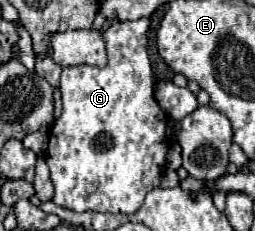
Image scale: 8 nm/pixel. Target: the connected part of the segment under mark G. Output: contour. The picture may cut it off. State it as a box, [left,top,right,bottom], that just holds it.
[45,17,167,213]

